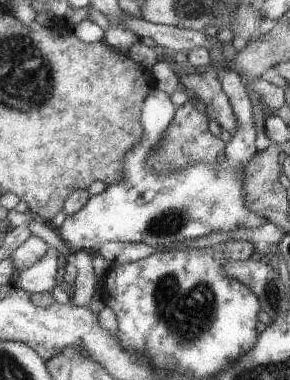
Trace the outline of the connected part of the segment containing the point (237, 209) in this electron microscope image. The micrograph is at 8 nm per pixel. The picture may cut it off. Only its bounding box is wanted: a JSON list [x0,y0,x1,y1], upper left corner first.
[58,26,266,253]

